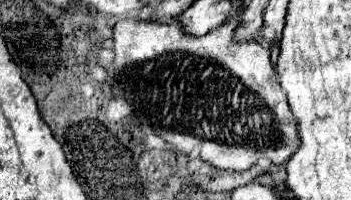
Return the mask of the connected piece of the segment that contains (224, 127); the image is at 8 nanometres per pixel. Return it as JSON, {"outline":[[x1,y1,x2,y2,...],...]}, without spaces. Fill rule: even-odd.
{"outline":[[123,19,115,25,113,29,113,51,115,51,115,95,117,97,125,97,141,117,145,117,151,125,155,123,155,131,169,141,179,153,191,153,195,147,199,149,199,155,209,161,211,165,215,165,217,169,227,169,227,171,247,171,251,169,259,157,267,157,273,165,285,165,289,161,289,157,299,149,299,137,297,137,297,121,289,109,287,103,287,95,281,89,281,85,277,83,277,73,275,73,275,65,271,61,271,51,269,47,261,45,259,39,249,39,249,41,235,41,235,29,239,27,239,19,229,19,221,29,213,29,211,33,203,35,203,37,195,37,189,35,181,29,181,23,175,19,173,23,159,23,159,21,151,21,151,19]]}

